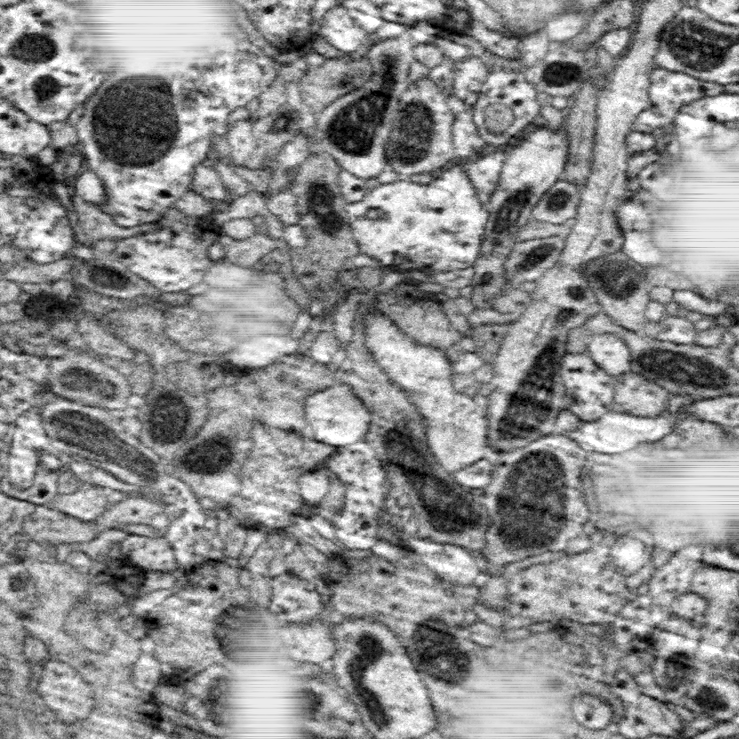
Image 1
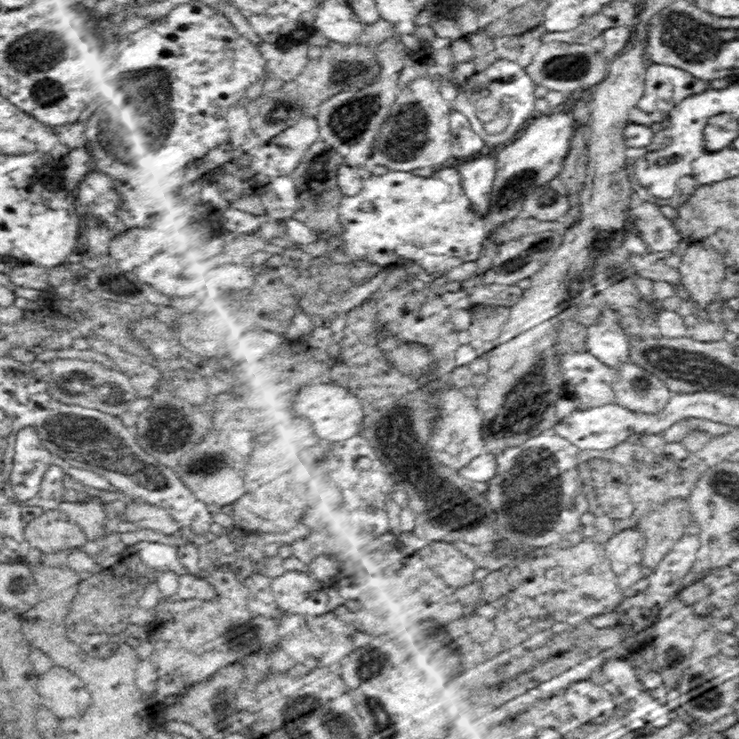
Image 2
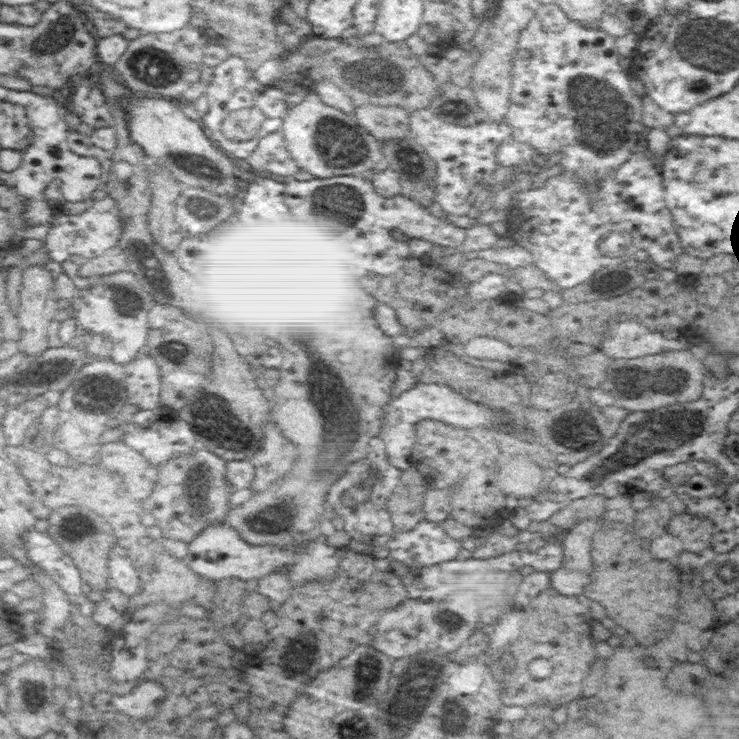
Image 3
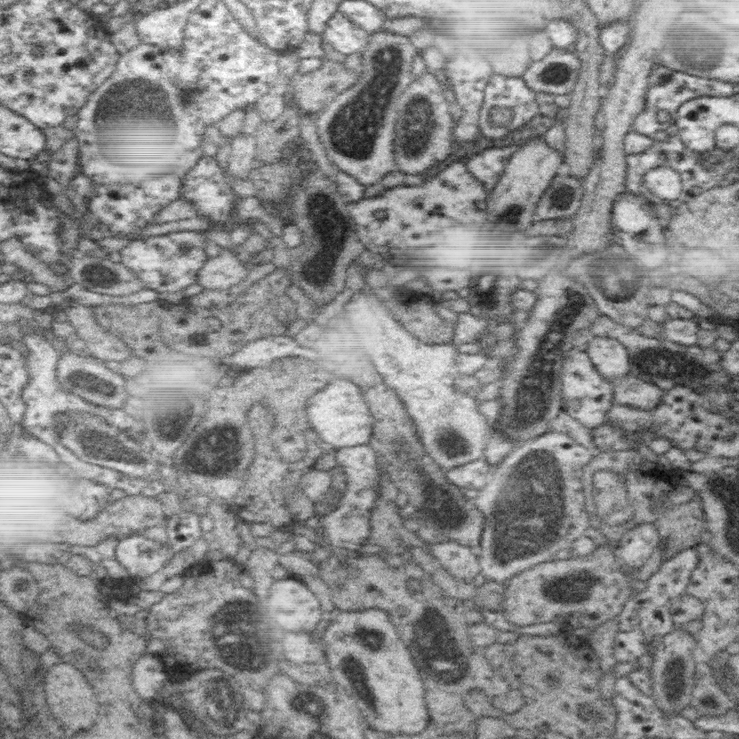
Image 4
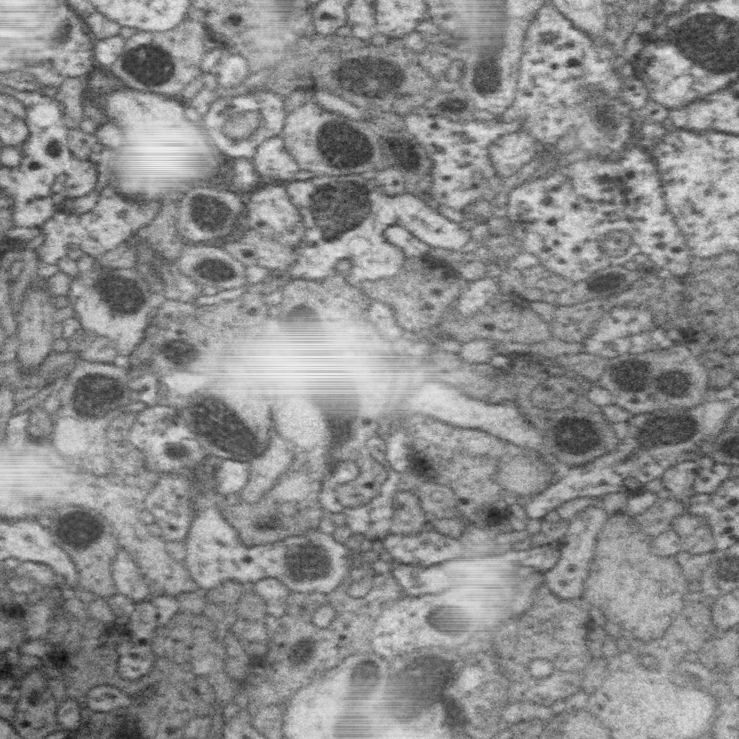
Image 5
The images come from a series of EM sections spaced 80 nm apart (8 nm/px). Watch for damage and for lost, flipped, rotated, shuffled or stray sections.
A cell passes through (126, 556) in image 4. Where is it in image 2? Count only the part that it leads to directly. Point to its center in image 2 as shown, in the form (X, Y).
(160, 557)

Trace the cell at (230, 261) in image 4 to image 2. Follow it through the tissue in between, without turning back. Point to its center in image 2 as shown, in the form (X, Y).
(230, 277)

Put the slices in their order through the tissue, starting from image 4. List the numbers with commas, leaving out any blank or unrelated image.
4, 1, 2, 3, 5

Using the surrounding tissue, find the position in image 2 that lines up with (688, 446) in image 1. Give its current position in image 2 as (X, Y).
(685, 441)

